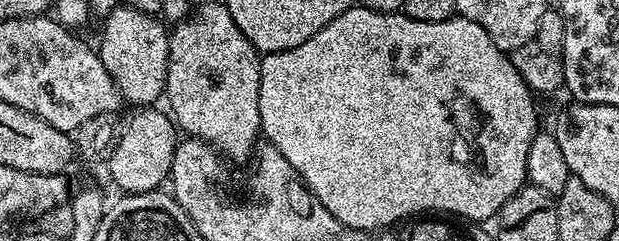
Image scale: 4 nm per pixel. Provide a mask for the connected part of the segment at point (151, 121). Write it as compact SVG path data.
M140 109L123 124L114 153L106 160L108 175L120 193L141 195L165 186L172 173L172 162L178 142L178 128L169 112Z

